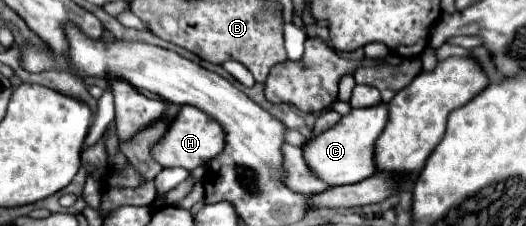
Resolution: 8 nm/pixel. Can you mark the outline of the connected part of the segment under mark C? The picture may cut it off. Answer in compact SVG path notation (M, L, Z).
M387 104L373 108L353 108L351 114L343 116L339 124L331 126L321 134L311 134L303 144L303 158L307 160L311 172L323 178L325 184L343 186L355 184L373 174L373 144L387 124Z

